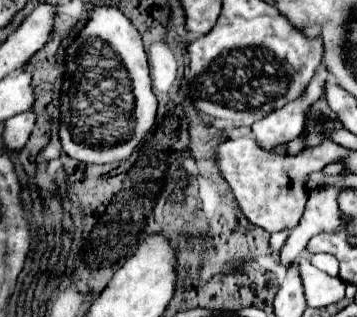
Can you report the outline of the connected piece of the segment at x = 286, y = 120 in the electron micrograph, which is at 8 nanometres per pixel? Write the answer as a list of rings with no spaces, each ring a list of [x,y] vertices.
[[[325,68],[317,70],[311,84],[303,92],[303,98],[287,102],[283,108],[277,108],[271,114],[267,114],[263,120],[255,122],[251,126],[255,140],[263,148],[273,150],[279,144],[287,144],[293,138],[297,138],[305,128],[305,110],[309,110],[319,100],[327,78],[329,78],[329,72]]]

